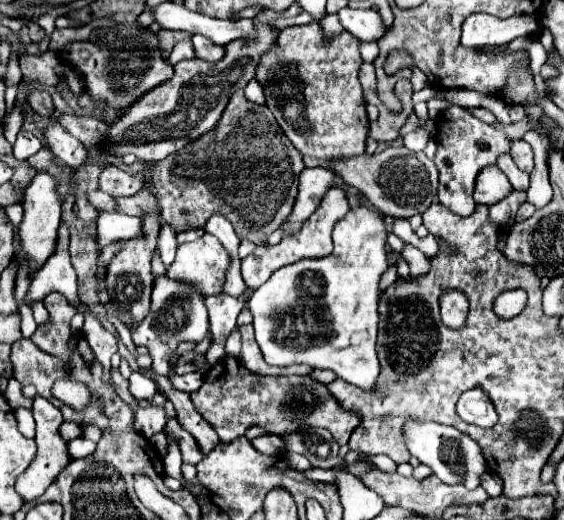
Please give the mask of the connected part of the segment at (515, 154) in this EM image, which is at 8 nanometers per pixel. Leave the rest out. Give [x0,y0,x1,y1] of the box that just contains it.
[511,141,533,173]

